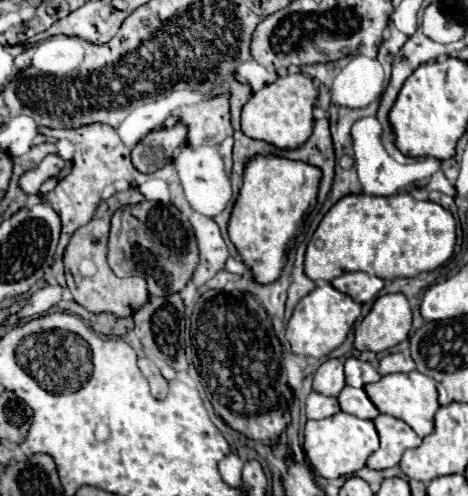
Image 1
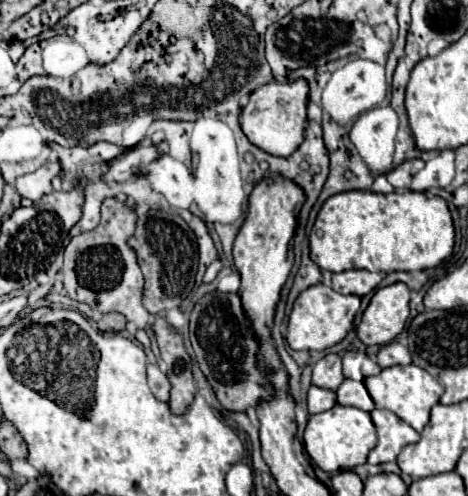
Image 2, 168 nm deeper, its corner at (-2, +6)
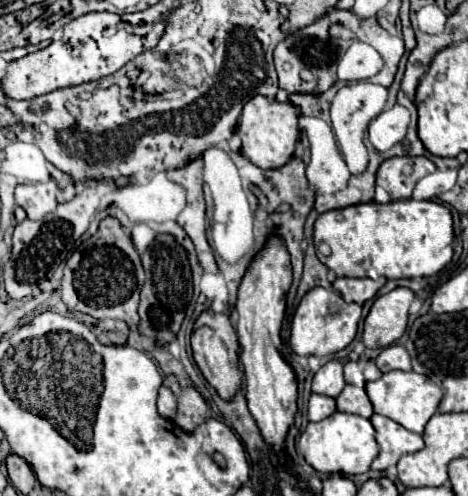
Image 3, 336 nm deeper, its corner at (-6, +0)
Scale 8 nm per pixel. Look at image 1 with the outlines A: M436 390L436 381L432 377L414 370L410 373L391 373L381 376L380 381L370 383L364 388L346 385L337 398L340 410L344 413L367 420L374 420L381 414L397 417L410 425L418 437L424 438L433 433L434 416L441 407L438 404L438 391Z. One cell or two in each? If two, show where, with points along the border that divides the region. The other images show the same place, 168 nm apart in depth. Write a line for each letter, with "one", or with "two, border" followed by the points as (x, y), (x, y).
A: two, border (363, 388), (371, 401), (380, 414)

